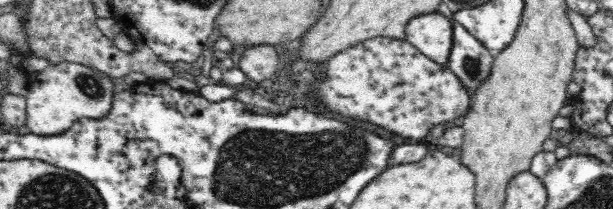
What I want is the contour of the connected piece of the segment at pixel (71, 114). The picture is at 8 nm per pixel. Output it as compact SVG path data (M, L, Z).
M61 61L56 65L50 64L38 75L31 77L30 87L25 96L25 126L33 134L51 136L69 130L81 118L103 118L111 110L116 94L115 85L119 81L81 63Z

